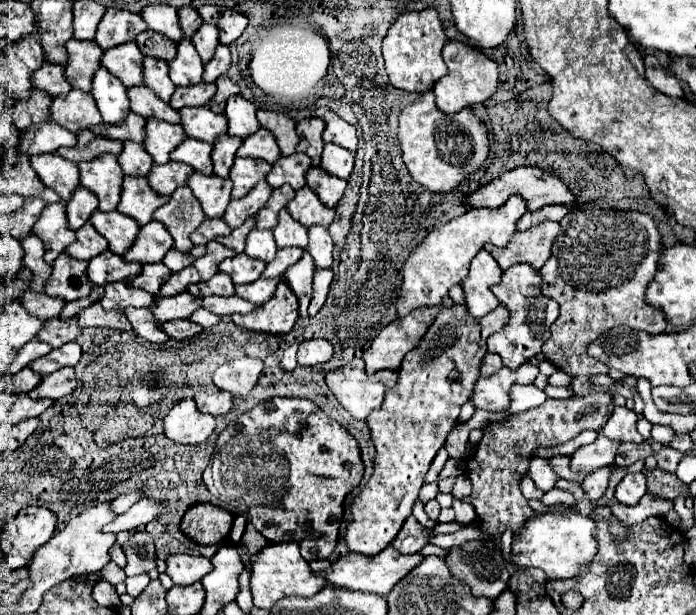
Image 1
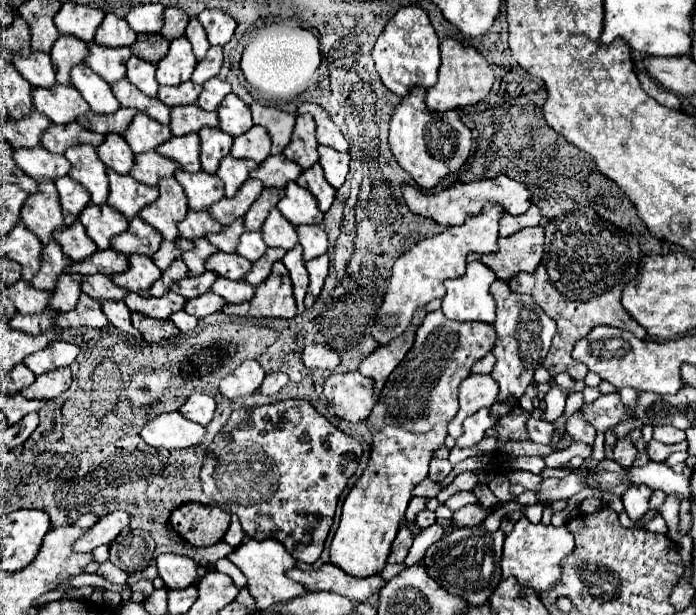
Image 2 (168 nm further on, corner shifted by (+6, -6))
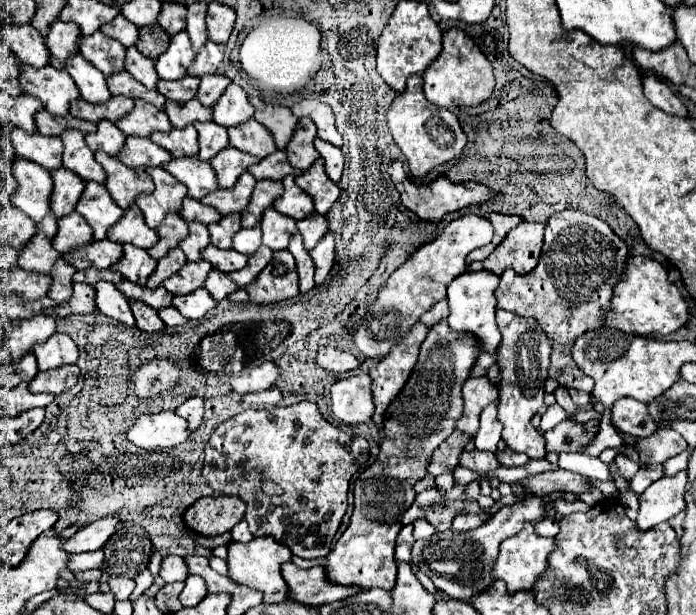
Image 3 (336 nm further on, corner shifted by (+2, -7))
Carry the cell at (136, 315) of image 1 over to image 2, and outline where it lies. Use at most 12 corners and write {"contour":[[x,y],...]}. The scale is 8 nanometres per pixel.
{"contour":[[104,300],[102,310],[110,324],[142,340],[132,326],[132,312],[124,302]]}

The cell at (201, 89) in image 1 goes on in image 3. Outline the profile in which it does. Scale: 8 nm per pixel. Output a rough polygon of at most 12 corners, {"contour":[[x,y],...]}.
{"contour":[[200,79],[158,81],[166,99],[184,103],[196,95]]}

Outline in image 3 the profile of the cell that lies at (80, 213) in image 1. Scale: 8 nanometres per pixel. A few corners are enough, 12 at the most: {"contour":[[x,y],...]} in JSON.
{"contour":[[66,167],[50,171],[50,209],[56,217],[74,211],[84,181]]}

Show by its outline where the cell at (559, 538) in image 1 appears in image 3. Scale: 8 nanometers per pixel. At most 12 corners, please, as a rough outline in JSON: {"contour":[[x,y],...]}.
{"contour":[[526,523],[500,545],[492,573],[508,591],[532,589],[554,537]]}

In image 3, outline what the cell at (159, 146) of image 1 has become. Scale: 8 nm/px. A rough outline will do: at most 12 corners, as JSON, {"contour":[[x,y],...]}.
{"contour":[[142,99],[116,127],[126,135],[150,137],[172,129],[168,115]]}

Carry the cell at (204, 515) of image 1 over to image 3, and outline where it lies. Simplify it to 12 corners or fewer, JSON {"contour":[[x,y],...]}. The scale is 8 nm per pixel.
{"contour":[[202,497],[184,513],[192,531],[214,537],[242,521],[238,497]]}

